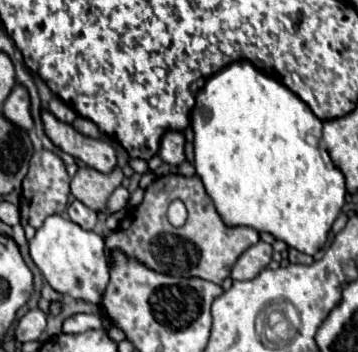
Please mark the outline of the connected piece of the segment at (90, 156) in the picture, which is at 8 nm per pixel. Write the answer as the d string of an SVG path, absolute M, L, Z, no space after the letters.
M41 109L41 121L45 127L45 135L53 141L53 145L57 145L65 153L73 155L75 159L83 161L85 165L89 165L101 173L109 173L117 165L115 151L109 143L77 133L69 123L61 123L47 109Z

